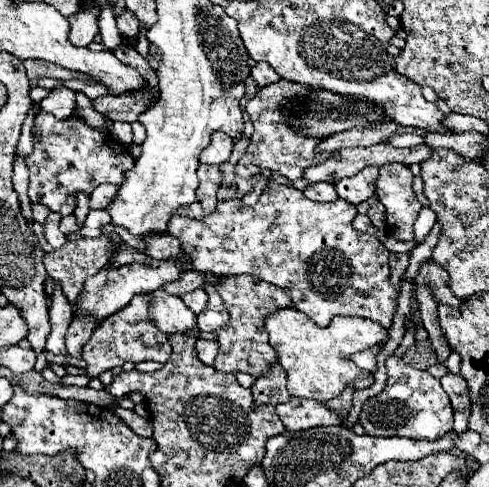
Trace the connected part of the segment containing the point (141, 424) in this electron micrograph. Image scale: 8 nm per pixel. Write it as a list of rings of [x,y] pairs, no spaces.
[[[106,406],[106,410],[116,412],[118,418],[122,418],[128,424],[128,428],[132,428],[132,432],[144,437],[152,436],[152,422],[150,422],[149,418],[142,418],[134,410],[124,410],[120,406]]]

